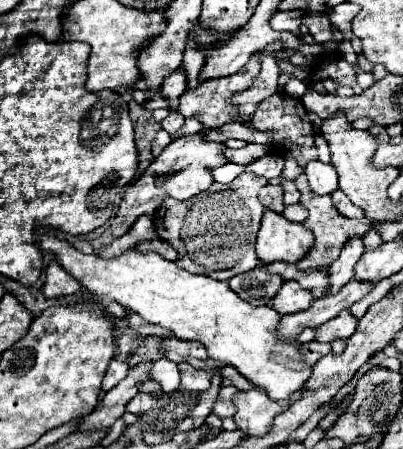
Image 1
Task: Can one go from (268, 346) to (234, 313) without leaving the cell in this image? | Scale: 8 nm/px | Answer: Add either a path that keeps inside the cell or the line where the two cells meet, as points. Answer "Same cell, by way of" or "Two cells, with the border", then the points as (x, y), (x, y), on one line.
Same cell, by way of (254, 332)

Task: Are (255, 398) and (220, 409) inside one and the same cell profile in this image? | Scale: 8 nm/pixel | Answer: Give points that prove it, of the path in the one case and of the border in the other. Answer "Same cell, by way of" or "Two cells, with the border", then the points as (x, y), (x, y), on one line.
Two cells, with the border (234, 418), (236, 406), (234, 405), (233, 398), (234, 395), (238, 394), (239, 390)

